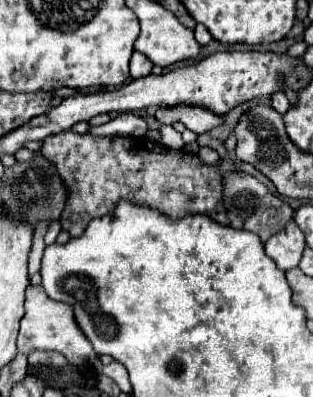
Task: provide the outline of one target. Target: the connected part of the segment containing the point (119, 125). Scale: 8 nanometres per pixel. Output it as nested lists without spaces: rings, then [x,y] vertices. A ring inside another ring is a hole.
[[[121,113],[111,123],[91,127],[91,135],[115,135],[115,137],[143,137],[149,131],[149,125],[143,117],[133,113]]]

